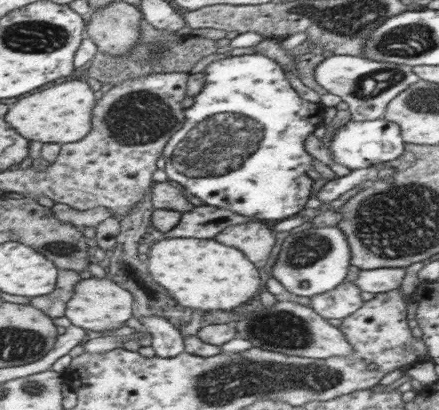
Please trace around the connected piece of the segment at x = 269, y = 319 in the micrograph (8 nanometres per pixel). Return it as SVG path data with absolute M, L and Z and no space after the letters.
M276 302L269 308L261 306L257 311L244 314L233 326L237 338L250 341L254 347L270 350L271 352L283 353L284 355L295 355L296 357L307 357L310 359L348 357L348 355L352 355L352 346L348 344L337 327L329 325L327 320L320 317L320 315L310 309L310 307L303 307L296 303Z

